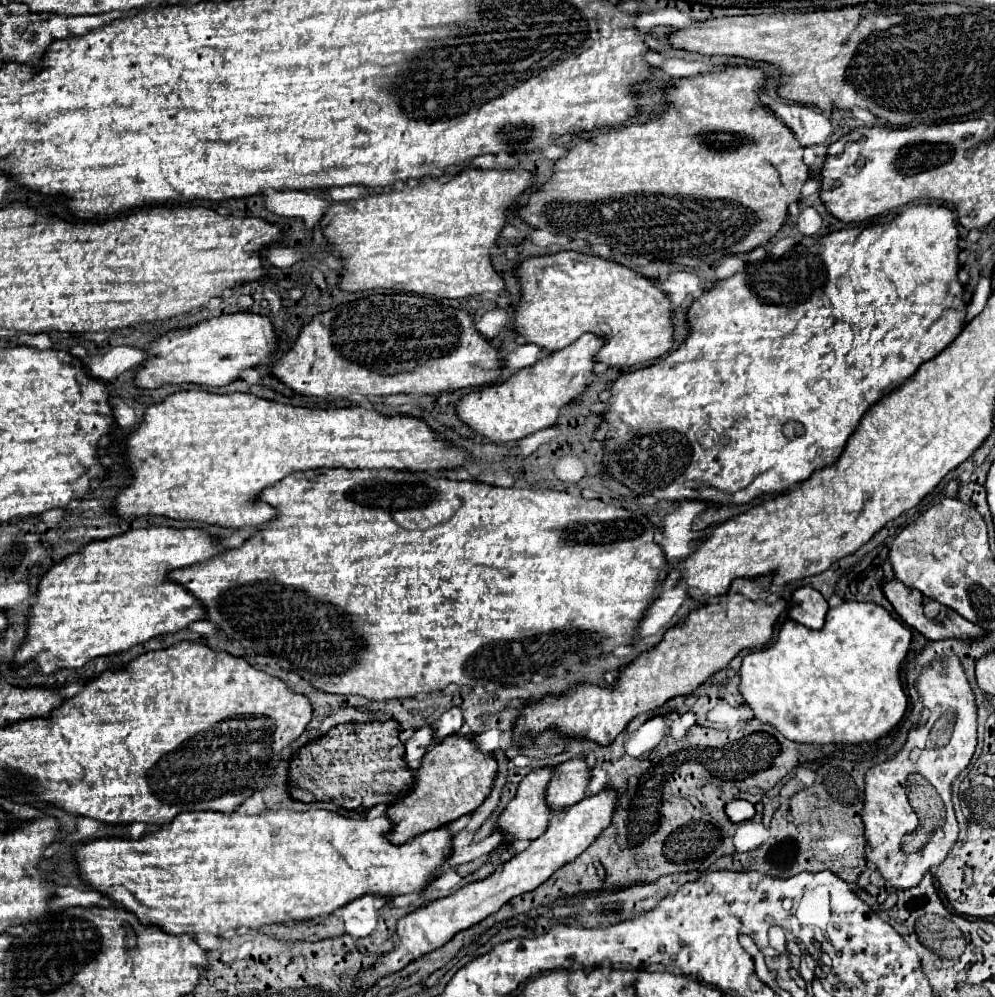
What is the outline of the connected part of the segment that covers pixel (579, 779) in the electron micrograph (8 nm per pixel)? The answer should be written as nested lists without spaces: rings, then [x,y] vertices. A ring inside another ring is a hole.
[[[573,757],[567,763],[555,767],[553,777],[547,785],[547,805],[557,811],[579,803],[585,797],[591,771],[581,757]]]

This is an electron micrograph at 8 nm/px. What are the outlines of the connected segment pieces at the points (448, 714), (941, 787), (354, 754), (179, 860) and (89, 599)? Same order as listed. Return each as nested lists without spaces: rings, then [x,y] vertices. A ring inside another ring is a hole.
[[[453,707],[453,709],[445,711],[435,721],[435,725],[433,725],[433,729],[435,729],[435,741],[439,741],[439,739],[443,739],[447,735],[457,733],[461,729],[461,725],[463,725],[463,713],[461,713],[459,707]]]
[[[941,657],[927,663],[915,681],[915,687],[923,707],[929,709],[929,719],[921,723],[921,727],[909,731],[899,753],[867,771],[865,807],[861,813],[867,837],[867,859],[873,861],[879,873],[897,889],[915,887],[923,879],[923,873],[935,871],[955,845],[957,819],[951,803],[951,783],[969,765],[977,747],[977,703],[959,657]],[[911,773],[923,775],[937,789],[945,803],[945,821],[941,825],[941,837],[929,837],[923,849],[907,855],[901,851],[901,837],[919,827],[917,813],[907,799],[907,777]]]
[[[397,721],[333,727],[327,735],[303,745],[303,749],[293,755],[287,773],[289,795],[303,803],[333,801],[335,805],[357,813],[367,813],[379,803],[389,805],[407,795],[413,785],[413,771],[407,767],[403,751],[405,747],[399,741]]]
[[[325,809],[263,811],[259,815],[183,811],[183,815],[175,815],[175,823],[147,831],[141,839],[103,837],[79,843],[73,847],[73,859],[83,883],[123,905],[143,925],[159,927],[171,935],[223,935],[239,927],[261,929],[263,925],[331,915],[361,895],[381,893],[385,897],[397,897],[423,891],[433,871],[447,861],[453,845],[449,829],[439,827],[437,831],[427,831],[399,847],[387,841],[389,831],[391,823],[387,817],[373,821],[347,819]]]
[[[147,527],[131,529],[103,541],[91,541],[77,553],[71,553],[63,561],[55,563],[39,579],[35,603],[29,607],[27,635],[13,655],[11,667],[29,665],[29,669],[35,669],[43,675],[51,675],[57,669],[79,669],[95,657],[121,653],[149,641],[151,637],[185,629],[189,623],[203,619],[205,613],[201,603],[181,585],[171,583],[167,575],[173,569],[207,561],[223,551],[225,549],[217,545],[217,539],[209,537],[201,529]]]

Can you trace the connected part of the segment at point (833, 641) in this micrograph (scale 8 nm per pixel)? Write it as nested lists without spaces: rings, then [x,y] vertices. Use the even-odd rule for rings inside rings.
[[[843,601],[837,607],[831,607],[825,619],[825,625],[819,631],[807,629],[799,623],[795,623],[793,619],[787,619],[781,625],[781,631],[777,635],[777,641],[765,649],[759,651],[751,651],[743,657],[741,663],[741,683],[739,683],[739,693],[743,697],[743,705],[747,705],[753,711],[753,719],[761,721],[761,723],[769,723],[771,727],[775,727],[783,737],[787,737],[789,741],[797,741],[797,743],[871,743],[877,741],[879,737],[883,737],[885,733],[889,733],[905,715],[907,709],[907,697],[901,691],[901,683],[899,683],[899,665],[905,659],[907,651],[911,645],[911,633],[905,625],[901,625],[901,621],[897,621],[895,617],[891,617],[883,607],[875,605],[875,603],[857,603],[857,601]]]

